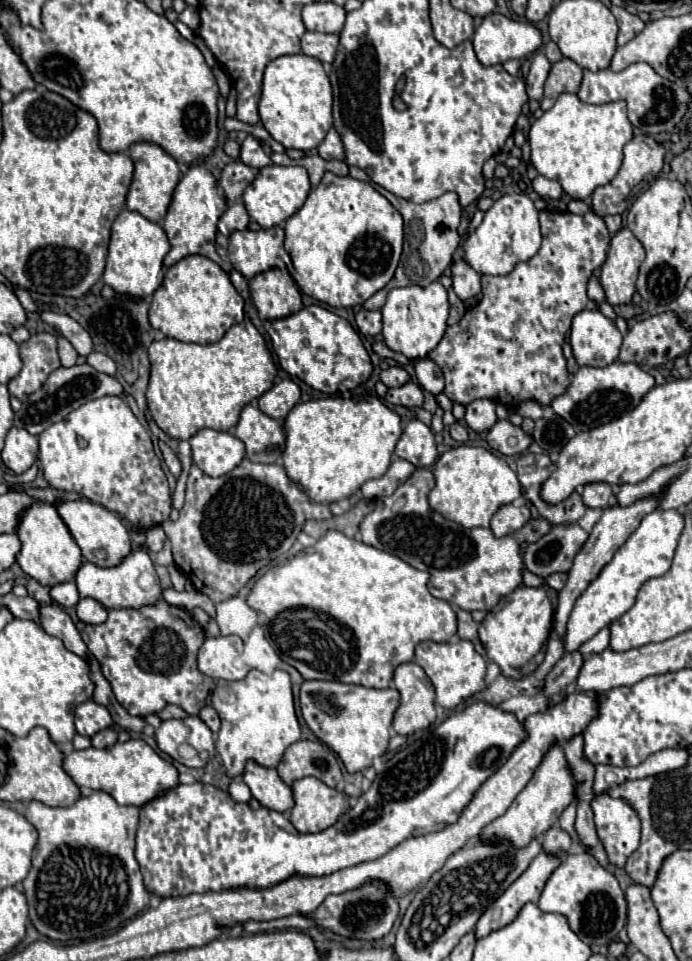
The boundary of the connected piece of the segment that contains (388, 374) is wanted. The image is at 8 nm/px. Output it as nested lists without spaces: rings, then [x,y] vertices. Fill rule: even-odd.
[[[392,366],[392,368],[388,368],[388,370],[384,370],[380,374],[380,380],[388,388],[398,388],[398,386],[402,386],[402,384],[406,384],[410,380],[410,374],[404,368],[400,368],[400,366]]]

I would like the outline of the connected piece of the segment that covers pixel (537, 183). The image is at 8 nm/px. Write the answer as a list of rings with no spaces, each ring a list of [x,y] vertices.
[[[538,176],[534,182],[532,182],[532,188],[544,198],[544,200],[556,200],[556,198],[562,198],[564,190],[562,186],[556,182],[556,180],[548,180],[544,176]]]

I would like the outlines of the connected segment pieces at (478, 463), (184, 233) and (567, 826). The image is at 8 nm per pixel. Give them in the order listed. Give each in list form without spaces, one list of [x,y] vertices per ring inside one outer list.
[[[458,446],[444,452],[434,464],[436,486],[428,494],[430,506],[442,514],[446,520],[458,522],[466,528],[474,526],[490,526],[494,512],[520,498],[520,482],[518,476],[508,468],[508,464],[480,446]]]
[[[202,164],[192,166],[178,182],[178,186],[174,190],[174,198],[168,208],[168,214],[162,222],[162,228],[164,228],[168,242],[170,242],[170,252],[164,258],[164,266],[170,268],[172,264],[182,260],[184,256],[200,254],[200,256],[206,256],[206,258],[218,262],[226,272],[230,272],[230,264],[224,262],[222,258],[218,258],[216,248],[214,248],[216,222],[222,216],[224,208],[226,208],[226,200],[224,200],[222,190],[218,188],[218,180]]]
[[[575,797],[572,803],[561,814],[559,818],[559,825],[562,829],[564,829],[570,834],[572,842],[574,844],[579,844],[580,840],[574,828],[576,811],[577,811],[577,799]]]

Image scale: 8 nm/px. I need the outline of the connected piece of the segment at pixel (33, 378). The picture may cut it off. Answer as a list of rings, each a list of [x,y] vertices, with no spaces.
[[[48,332],[32,334],[26,342],[20,344],[20,358],[24,362],[24,368],[16,378],[8,382],[8,390],[12,396],[24,400],[32,392],[40,390],[50,372],[60,368],[56,336]]]

